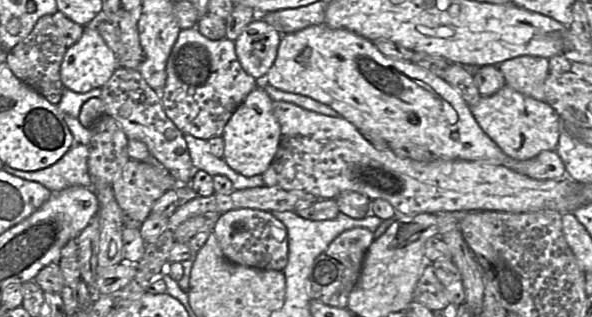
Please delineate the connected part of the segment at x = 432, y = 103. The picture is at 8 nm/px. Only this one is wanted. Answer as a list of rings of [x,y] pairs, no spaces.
[[[322,23],[282,35],[277,57],[263,81],[329,106],[362,134],[388,143],[419,145],[436,158],[483,160],[535,180],[555,180],[566,175],[554,150],[528,160],[515,160],[504,154],[480,128],[460,94],[444,79],[410,61],[384,56],[372,41],[347,29],[331,29]]]

